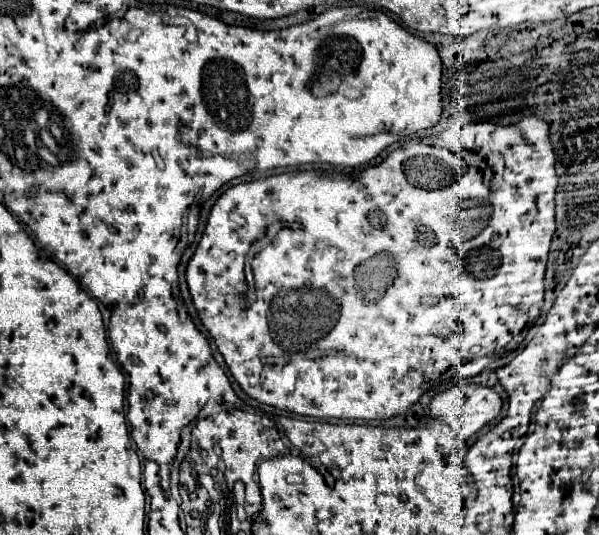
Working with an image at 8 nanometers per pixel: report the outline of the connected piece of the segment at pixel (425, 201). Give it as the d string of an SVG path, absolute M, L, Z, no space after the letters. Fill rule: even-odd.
M523 118L521 122L513 124L513 126L493 126L493 128L487 128L487 136L481 136L481 146L477 148L474 141L469 141L469 138L459 137L459 145L453 145L451 147L461 147L461 149L475 152L484 160L489 162L491 168L495 168L495 176L485 182L485 176L479 168L475 168L473 164L467 164L459 154L455 154L453 150L449 148L443 148L443 146L433 146L433 144L425 144L423 140L419 138L413 138L409 142L405 142L401 148L393 150L381 164L377 166L369 166L365 170L359 170L359 172L353 172L349 176L343 174L343 178L335 172L323 172L323 170L303 170L303 172L289 172L289 174L277 174L277 176L269 176L269 178L263 178L263 180L253 180L253 182L243 182L243 184L237 184L237 186L231 186L229 190L225 190L219 200L215 202L215 206L211 208L209 212L209 220L207 220L207 226L205 226L205 232L201 236L201 242L193 254L193 258L189 260L187 264L187 286L189 286L189 292L191 292L191 298L193 298L193 304L195 308L199 310L201 314L201 322L203 326L207 328L207 332L213 336L215 344L217 344L217 350L223 354L225 358L225 364L229 368L229 372L233 374L233 378L239 382L239 386L243 388L243 392L263 404L269 404L269 406L275 406L275 408L281 408L281 410L289 410L289 412L297 412L297 414L303 414L303 416L315 416L315 418L349 418L349 420L387 420L387 418L395 418L395 416L403 416L411 410L411 406L421 398L423 394L423 386L429 384L429 382L435 382L439 380L439 376L451 368L451 366L459 366L467 360L471 360L473 356L491 356L491 354L503 354L507 348L507 344L525 328L527 324L527 312L531 306L541 306L543 304L543 276L545 276L545 264L547 264L547 254L549 254L549 246L551 246L551 238L555 234L555 188L557 188L557 174L555 174L555 154L551 150L551 142L549 142L549 130L547 130L547 122L539 122L537 118ZM273 220L281 220L281 222L295 222L299 226L295 228L283 228L287 230L285 236L279 236L279 238L273 238L269 246L265 246L265 250L257 252L253 256L253 262L251 262L251 268L253 268L253 276L255 276L255 300L253 302L247 302L245 300L245 292L247 292L247 282L245 282L245 274L243 274L243 266L245 266L245 258L247 258L247 252L249 252L249 246L263 238L265 236L265 230L267 226L273 222Z

